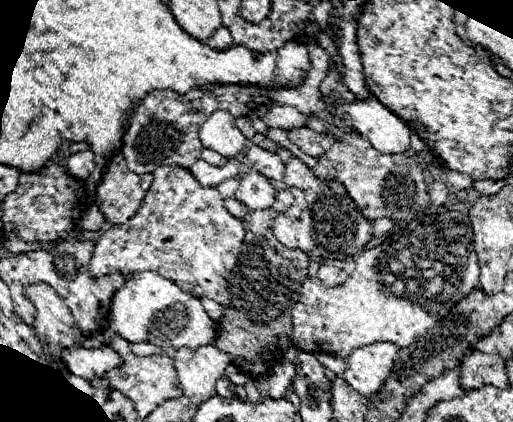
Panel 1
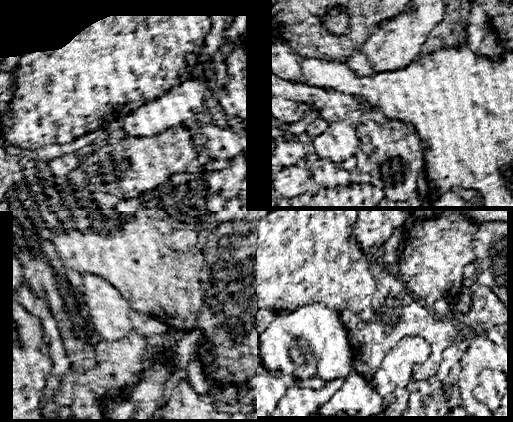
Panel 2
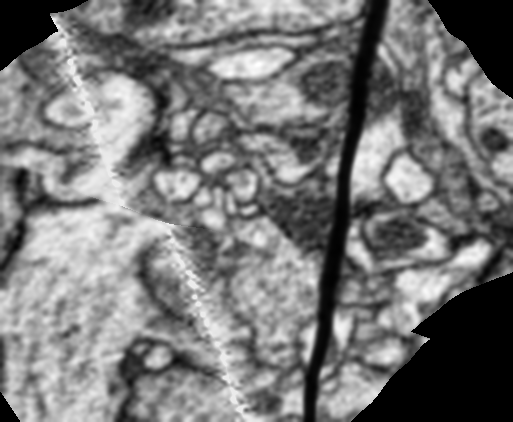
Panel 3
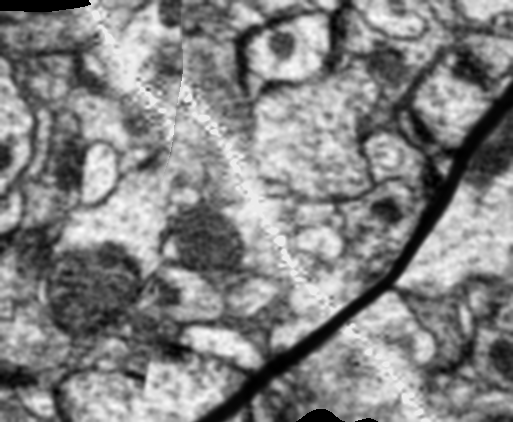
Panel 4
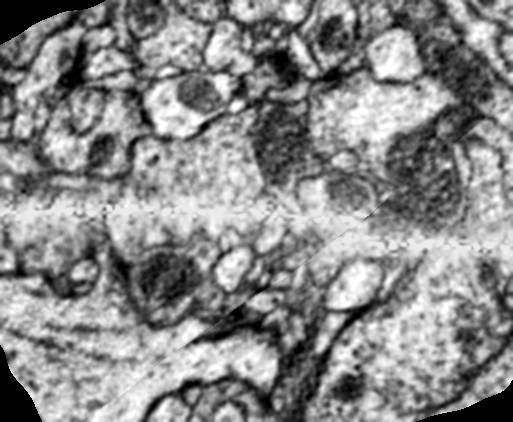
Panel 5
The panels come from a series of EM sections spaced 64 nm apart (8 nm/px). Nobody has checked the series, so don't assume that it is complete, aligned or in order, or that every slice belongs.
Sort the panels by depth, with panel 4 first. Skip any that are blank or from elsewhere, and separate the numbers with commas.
4, 2, 1, 5, 3

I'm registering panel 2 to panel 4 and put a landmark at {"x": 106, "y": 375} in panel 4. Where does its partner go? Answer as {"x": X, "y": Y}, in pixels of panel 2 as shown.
{"x": 51, "y": 141}

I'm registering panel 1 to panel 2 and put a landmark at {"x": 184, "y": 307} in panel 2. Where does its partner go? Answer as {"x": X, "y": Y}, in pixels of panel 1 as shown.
{"x": 307, "y": 330}

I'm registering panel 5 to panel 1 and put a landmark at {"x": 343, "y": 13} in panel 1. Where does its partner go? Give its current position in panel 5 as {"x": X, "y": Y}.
{"x": 309, "y": 413}

